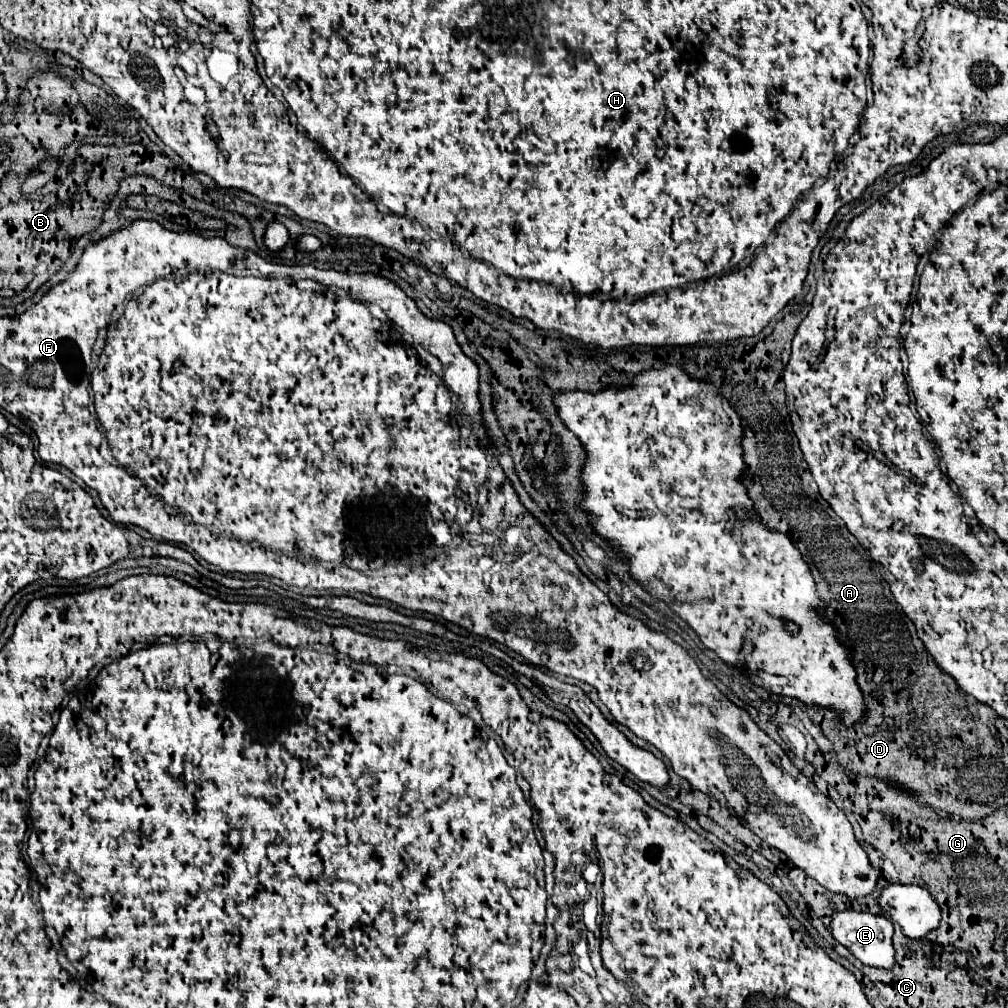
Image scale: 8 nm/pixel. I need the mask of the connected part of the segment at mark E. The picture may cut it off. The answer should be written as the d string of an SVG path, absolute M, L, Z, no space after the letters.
M837 911L831 915L831 933L833 937L845 945L863 965L873 965L873 967L893 967L895 951L891 945L891 935L893 935L893 923L885 919L883 915L873 915L873 913L857 913L857 911Z

